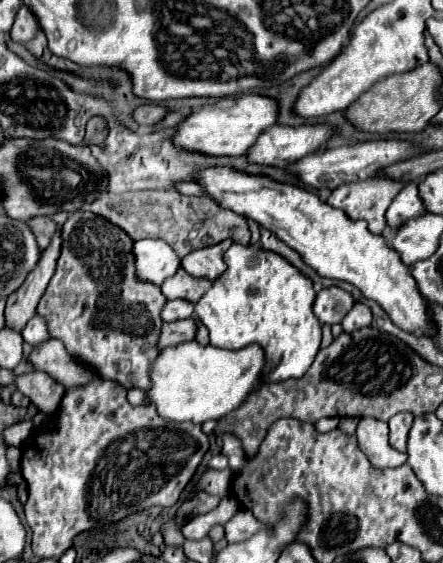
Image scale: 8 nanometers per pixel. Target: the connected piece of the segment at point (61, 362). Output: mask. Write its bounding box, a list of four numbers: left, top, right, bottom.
[29,339,97,391]

